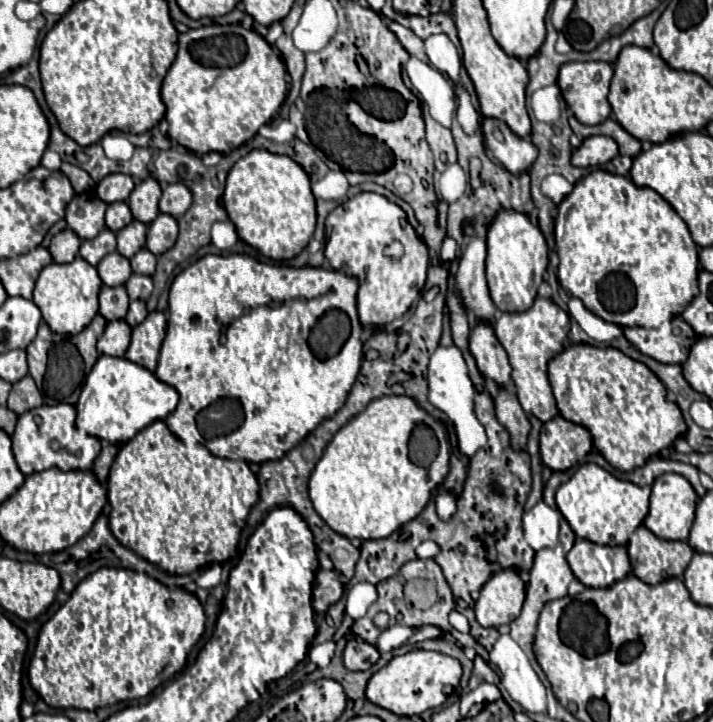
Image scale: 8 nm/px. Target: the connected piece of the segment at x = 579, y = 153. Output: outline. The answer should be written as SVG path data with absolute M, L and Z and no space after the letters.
M590 136L582 140L582 146L574 150L572 164L586 168L586 166L602 166L618 156L618 144L610 136Z

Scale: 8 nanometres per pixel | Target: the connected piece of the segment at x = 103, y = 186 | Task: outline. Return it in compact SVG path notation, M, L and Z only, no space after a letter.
M108 174L96 186L98 198L104 200L106 204L128 200L132 190L134 190L134 182L132 182L132 176L128 174Z

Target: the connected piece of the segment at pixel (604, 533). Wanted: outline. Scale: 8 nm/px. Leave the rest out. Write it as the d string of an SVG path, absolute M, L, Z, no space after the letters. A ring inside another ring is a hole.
M594 462L582 464L574 476L556 492L556 504L576 536L594 544L626 546L632 530L636 530L648 514L648 492L628 480L620 480Z

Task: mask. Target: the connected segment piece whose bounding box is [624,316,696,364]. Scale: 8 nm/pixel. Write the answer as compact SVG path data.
M676 316L664 330L646 330L634 326L624 328L624 336L642 354L670 364L682 364L688 358L690 346L696 342L694 330L680 316Z

